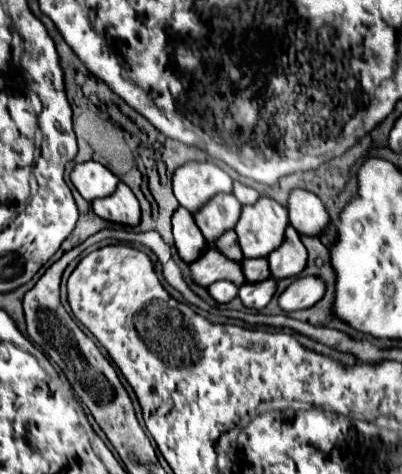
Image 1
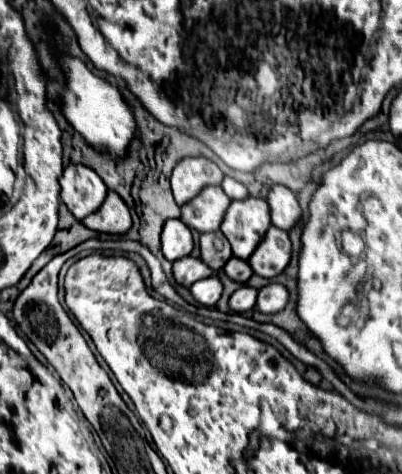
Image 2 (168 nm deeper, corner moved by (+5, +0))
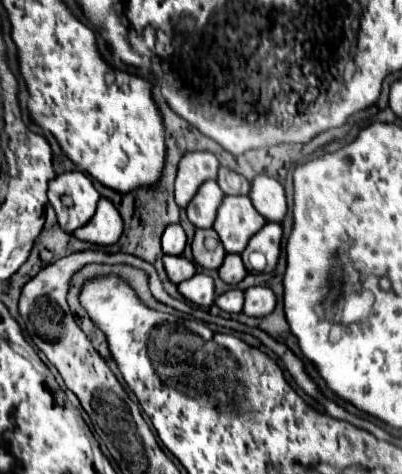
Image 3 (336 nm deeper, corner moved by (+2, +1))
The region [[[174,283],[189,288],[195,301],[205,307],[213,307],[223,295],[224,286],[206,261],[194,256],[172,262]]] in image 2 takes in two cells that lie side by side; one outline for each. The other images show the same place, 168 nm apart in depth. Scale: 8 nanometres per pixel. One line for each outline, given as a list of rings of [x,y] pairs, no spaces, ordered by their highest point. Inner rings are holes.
[[[194,256],[183,257],[172,262],[172,272],[174,283],[186,288],[201,279],[217,276],[217,271],[211,269],[206,261]]]
[[[217,276],[207,277],[193,283],[189,287],[189,291],[191,291],[191,295],[200,305],[212,308],[221,299],[224,292],[223,287],[223,283],[221,283]]]

